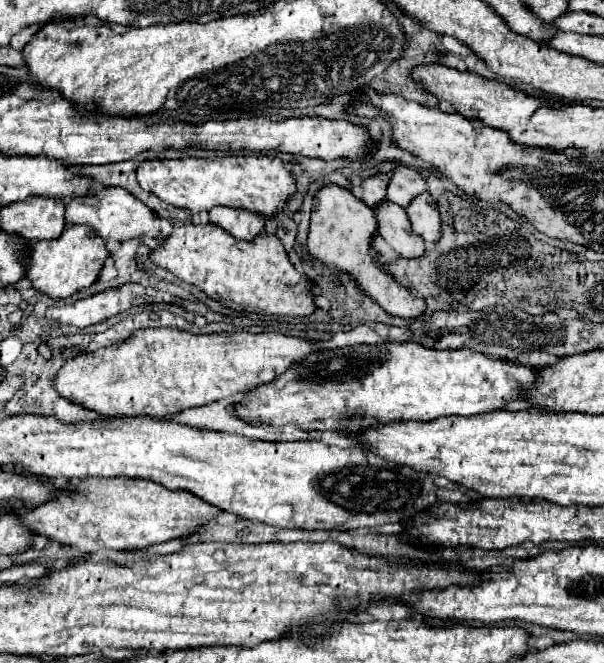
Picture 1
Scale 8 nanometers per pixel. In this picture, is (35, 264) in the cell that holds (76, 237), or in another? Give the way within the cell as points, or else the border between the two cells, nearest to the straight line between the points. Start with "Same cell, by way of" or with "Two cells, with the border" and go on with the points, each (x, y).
Same cell, by way of (49, 254), (37, 257)

